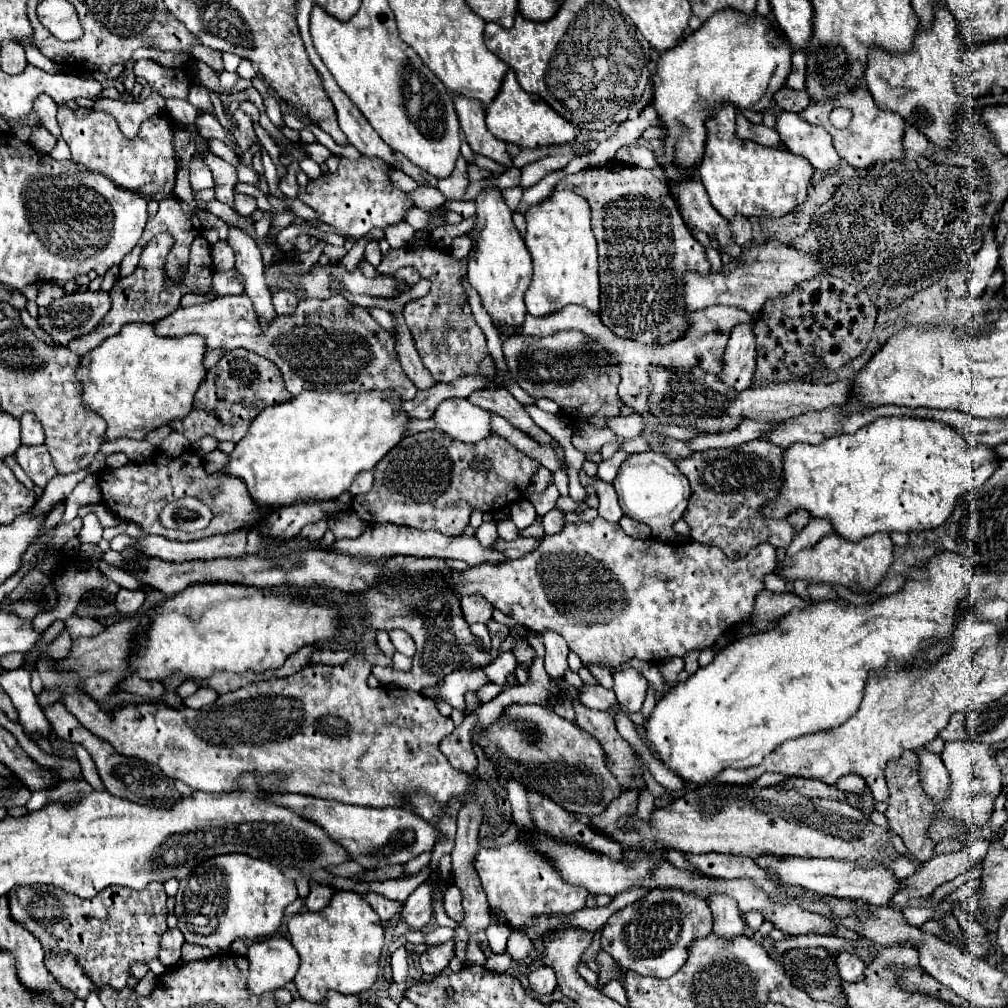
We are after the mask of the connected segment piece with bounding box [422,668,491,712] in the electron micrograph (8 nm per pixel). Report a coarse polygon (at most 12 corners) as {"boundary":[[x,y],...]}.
{"boundary":[[480,668],[452,672],[442,682],[422,688],[464,712],[464,694],[476,692],[490,678]]}

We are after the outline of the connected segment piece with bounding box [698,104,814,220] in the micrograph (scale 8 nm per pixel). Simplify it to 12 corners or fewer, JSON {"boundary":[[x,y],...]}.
{"boundary":[[708,120],[700,180],[732,220],[804,204],[812,164]]}

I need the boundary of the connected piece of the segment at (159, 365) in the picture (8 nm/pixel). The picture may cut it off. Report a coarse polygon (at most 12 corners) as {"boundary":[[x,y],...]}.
{"boundary":[[126,324],[80,356],[106,440],[186,416],[202,336]]}

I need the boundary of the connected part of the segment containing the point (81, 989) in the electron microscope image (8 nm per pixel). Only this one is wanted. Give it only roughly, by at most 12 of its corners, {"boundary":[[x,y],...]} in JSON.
{"boundary":[[68,954],[48,956],[50,974],[76,998],[98,992]]}

